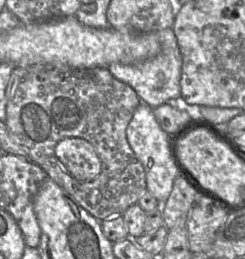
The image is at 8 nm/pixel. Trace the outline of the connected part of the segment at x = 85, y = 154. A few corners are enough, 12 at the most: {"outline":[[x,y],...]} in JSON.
{"outline":[[64,138],[54,153],[77,181],[101,172],[95,148],[83,138]]}

